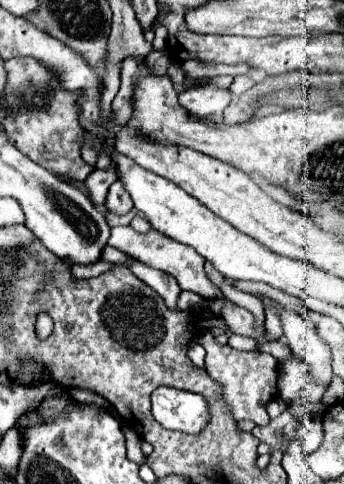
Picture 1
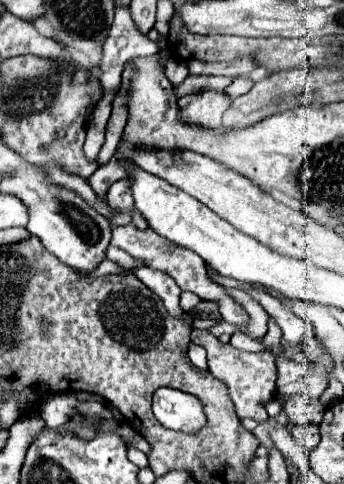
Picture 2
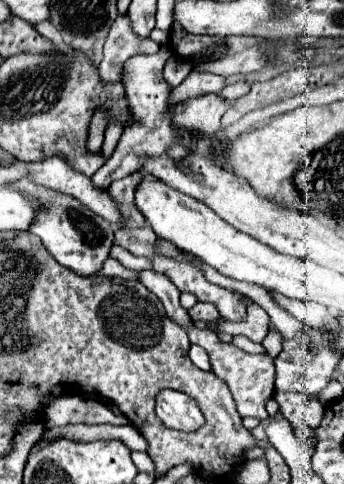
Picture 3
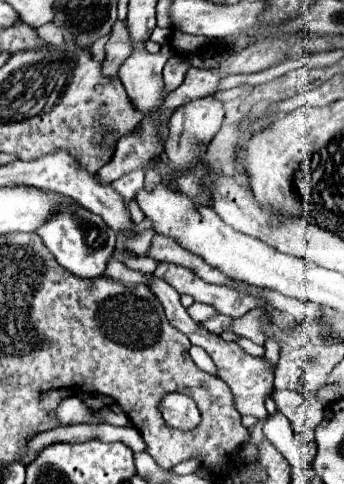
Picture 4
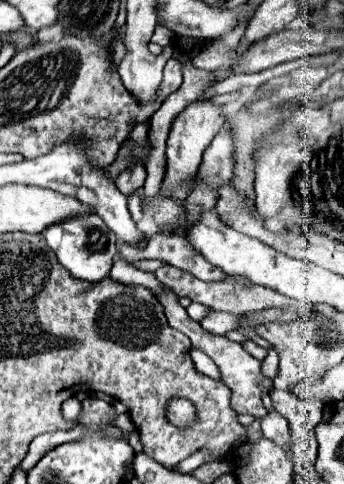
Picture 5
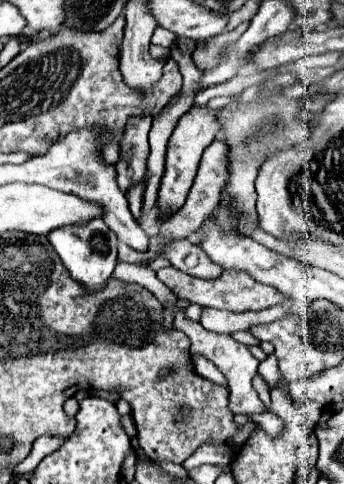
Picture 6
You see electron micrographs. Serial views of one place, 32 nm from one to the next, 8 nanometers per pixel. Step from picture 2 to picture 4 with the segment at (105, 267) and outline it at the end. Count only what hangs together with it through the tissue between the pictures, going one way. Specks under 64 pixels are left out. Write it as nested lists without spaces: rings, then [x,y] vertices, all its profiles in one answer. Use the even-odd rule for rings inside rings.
[[[112,258],[104,270],[104,276],[110,276],[110,278],[118,278],[122,282],[144,282],[144,274],[142,272],[136,272],[136,270],[130,270],[126,268],[118,258]]]

